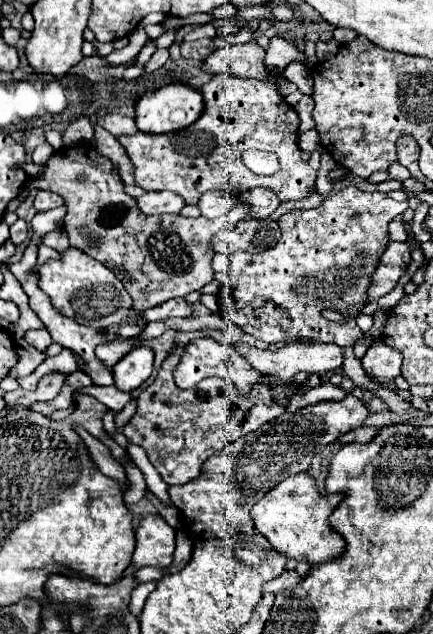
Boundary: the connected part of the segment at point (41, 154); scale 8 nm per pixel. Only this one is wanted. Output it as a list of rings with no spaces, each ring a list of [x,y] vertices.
[[[44,142],[44,144],[40,144],[40,146],[32,152],[32,160],[34,160],[36,164],[42,164],[42,168],[44,168],[44,166],[46,166],[46,160],[52,156],[52,152],[54,152],[52,146]]]

